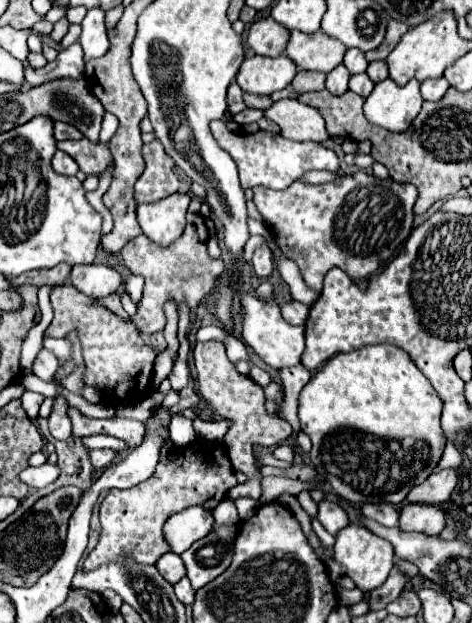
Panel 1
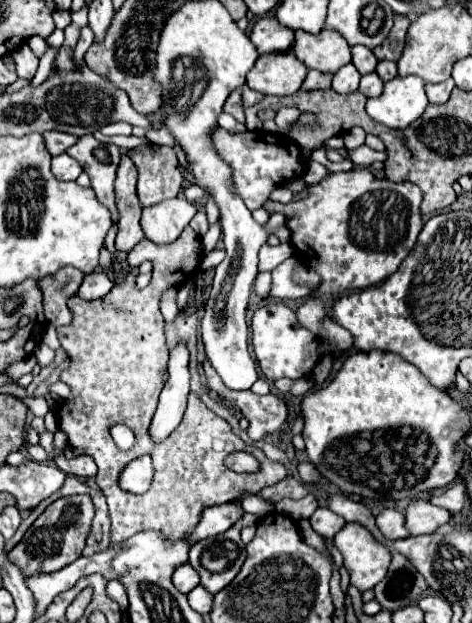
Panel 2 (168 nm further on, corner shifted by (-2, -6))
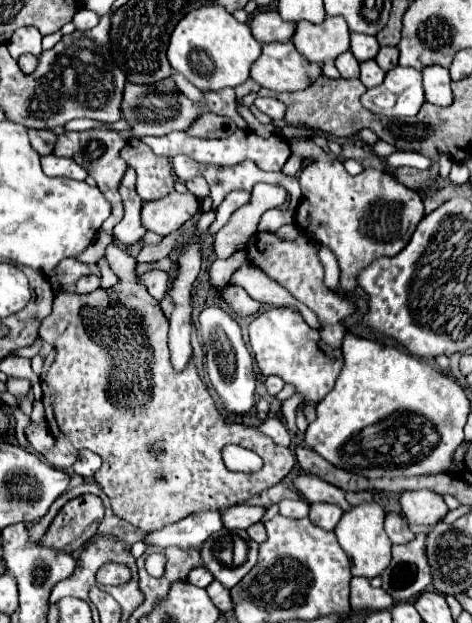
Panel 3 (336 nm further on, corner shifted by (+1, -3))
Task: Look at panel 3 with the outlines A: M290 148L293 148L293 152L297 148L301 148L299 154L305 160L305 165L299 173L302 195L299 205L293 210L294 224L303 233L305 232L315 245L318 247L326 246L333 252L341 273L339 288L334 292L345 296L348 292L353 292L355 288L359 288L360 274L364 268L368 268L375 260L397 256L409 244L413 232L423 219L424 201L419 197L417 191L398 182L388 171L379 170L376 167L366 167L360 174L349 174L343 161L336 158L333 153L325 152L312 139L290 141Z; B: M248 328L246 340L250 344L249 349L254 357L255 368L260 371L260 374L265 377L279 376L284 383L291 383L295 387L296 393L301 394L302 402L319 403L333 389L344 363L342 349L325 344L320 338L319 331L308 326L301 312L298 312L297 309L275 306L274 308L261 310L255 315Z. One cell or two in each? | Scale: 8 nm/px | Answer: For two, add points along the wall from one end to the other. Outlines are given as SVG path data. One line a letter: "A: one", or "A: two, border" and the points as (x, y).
A: one
B: one

